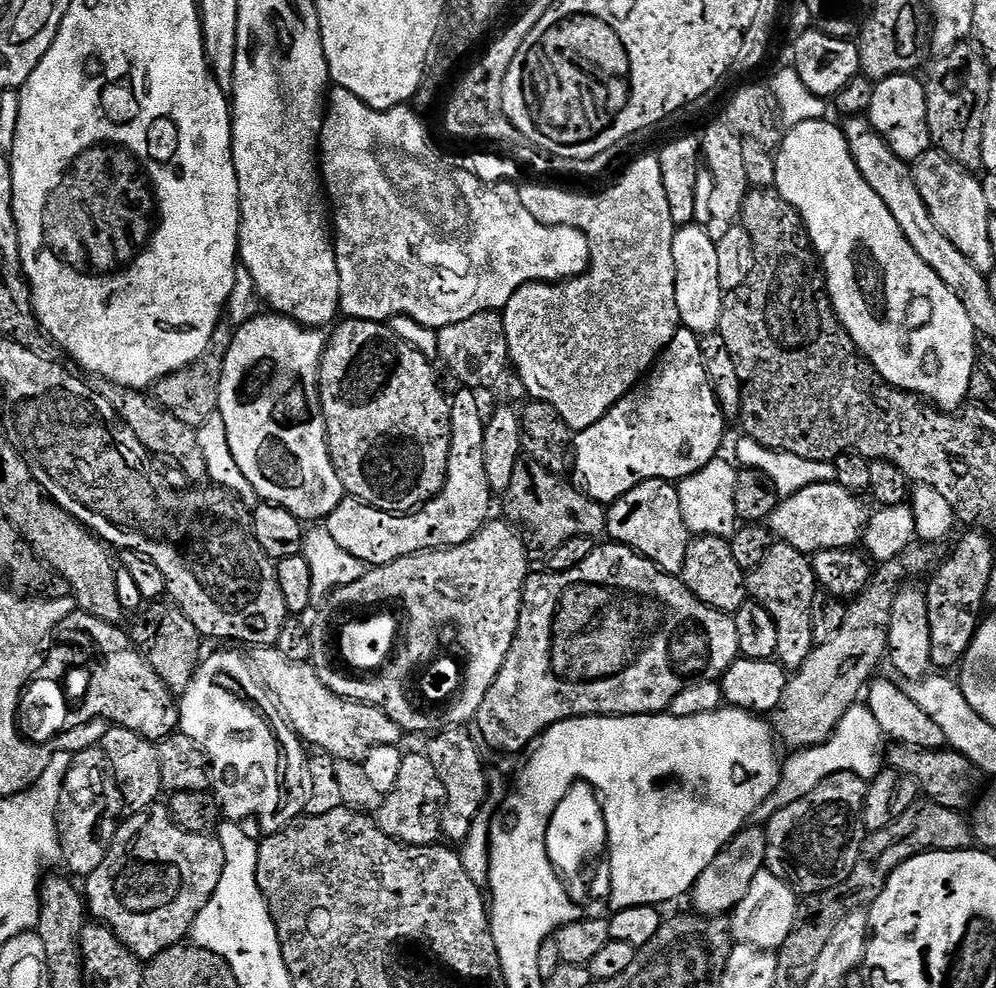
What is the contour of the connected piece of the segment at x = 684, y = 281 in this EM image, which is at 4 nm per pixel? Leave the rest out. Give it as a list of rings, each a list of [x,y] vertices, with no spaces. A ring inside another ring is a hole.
[[[677,227],[672,240],[676,267],[676,305],[681,325],[697,334],[712,334],[720,327],[726,293],[718,282],[718,250],[716,241],[708,237],[703,227]]]

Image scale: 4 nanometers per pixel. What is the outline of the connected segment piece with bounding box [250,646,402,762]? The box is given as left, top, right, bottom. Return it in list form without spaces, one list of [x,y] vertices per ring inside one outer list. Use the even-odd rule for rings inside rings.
[[[256,646],[250,660],[277,705],[286,713],[293,732],[305,745],[327,752],[336,760],[364,761],[378,746],[399,745],[401,728],[380,707],[362,701],[347,700],[323,684],[311,663],[300,663],[286,658],[276,646]]]

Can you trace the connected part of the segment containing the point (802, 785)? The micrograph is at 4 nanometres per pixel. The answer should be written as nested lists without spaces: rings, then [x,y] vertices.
[[[863,703],[853,704],[850,710],[846,710],[842,722],[838,722],[836,732],[830,739],[813,748],[793,751],[789,755],[792,757],[783,761],[778,786],[774,786],[770,798],[766,798],[762,806],[758,806],[755,819],[766,822],[775,812],[798,802],[798,798],[806,798],[810,790],[814,790],[826,778],[839,772],[853,772],[870,782],[882,771],[882,753],[885,748],[886,737],[883,730],[879,728],[874,714]]]

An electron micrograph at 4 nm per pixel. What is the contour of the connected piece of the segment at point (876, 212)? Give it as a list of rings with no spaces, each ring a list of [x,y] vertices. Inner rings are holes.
[[[825,118],[794,124],[783,133],[780,147],[775,153],[775,191],[779,192],[782,198],[786,198],[786,202],[790,202],[790,206],[794,206],[794,210],[798,210],[808,231],[808,236],[812,239],[812,247],[815,248],[816,255],[822,261],[832,309],[836,311],[836,316],[850,334],[850,338],[854,338],[856,349],[871,362],[874,370],[884,379],[884,383],[901,388],[903,392],[910,392],[913,396],[921,397],[941,410],[959,409],[968,400],[970,378],[978,368],[978,360],[976,364],[978,337],[974,326],[970,326],[970,317],[962,307],[962,302],[958,302],[958,298],[954,298],[954,294],[950,294],[946,282],[942,282],[942,278],[938,278],[938,274],[934,274],[934,270],[930,266],[926,266],[926,262],[922,262],[922,258],[918,258],[914,246],[910,246],[910,242],[906,242],[906,234],[902,234],[902,226],[898,226],[898,222],[894,222],[894,214],[890,214],[890,210],[886,210],[886,202],[882,202],[882,198],[878,198],[878,194],[874,190],[870,190],[866,178],[862,178],[862,174],[850,154],[850,146],[844,137],[843,127],[839,123],[831,124],[830,121],[831,119]]]

